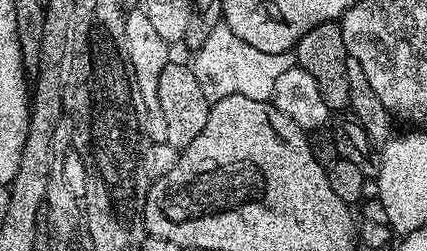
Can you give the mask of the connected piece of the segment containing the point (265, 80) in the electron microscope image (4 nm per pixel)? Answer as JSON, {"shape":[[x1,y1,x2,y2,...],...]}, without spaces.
{"shape":[[224,24,212,28,208,40,204,40,204,44,193,51,192,57,196,81,200,83,200,89,211,104,219,102,224,96,249,96,251,100,271,101,276,80,282,73,288,72,288,68,296,65,293,53,260,52,260,48,252,48,252,44,244,44,244,40,240,40,240,36,236,36,236,32]]}

